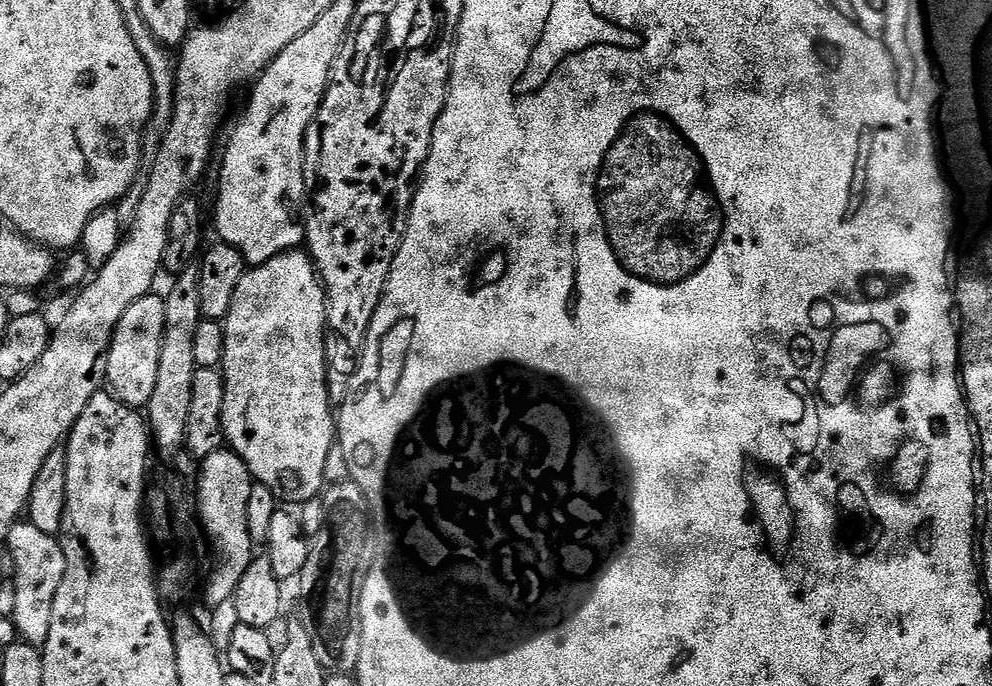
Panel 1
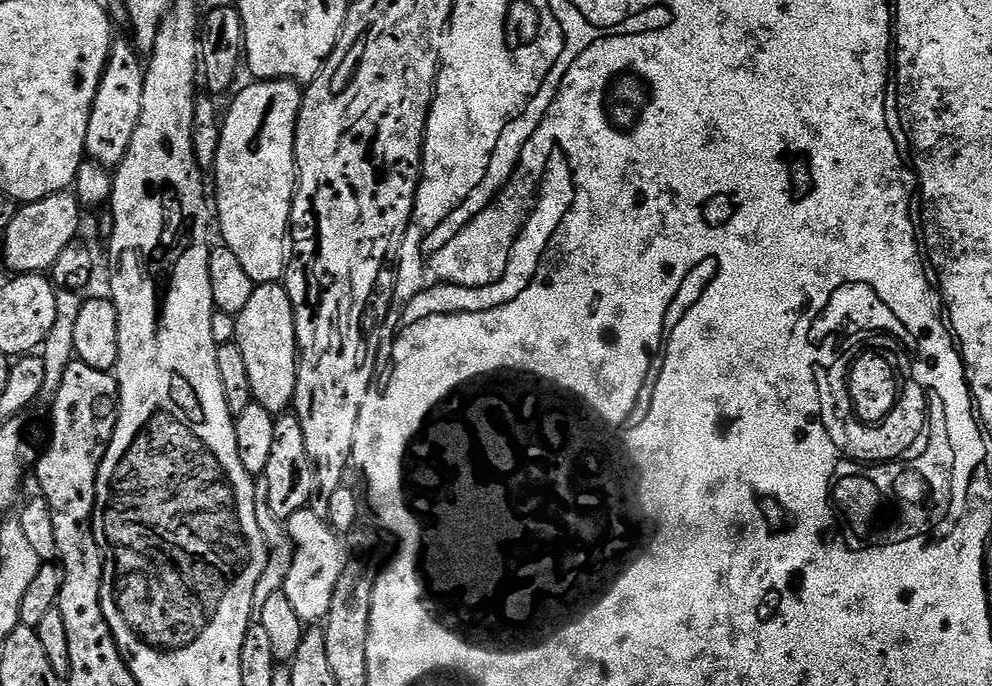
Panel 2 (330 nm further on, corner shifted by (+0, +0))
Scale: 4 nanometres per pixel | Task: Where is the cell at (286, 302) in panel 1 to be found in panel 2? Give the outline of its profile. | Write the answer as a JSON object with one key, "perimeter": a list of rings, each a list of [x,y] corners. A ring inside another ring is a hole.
{"perimeter":[[[283,283],[257,284],[250,302],[236,318],[235,343],[242,350],[242,359],[250,374],[252,399],[273,414],[284,414],[296,399],[298,349],[296,347],[296,315],[290,294]]]}

